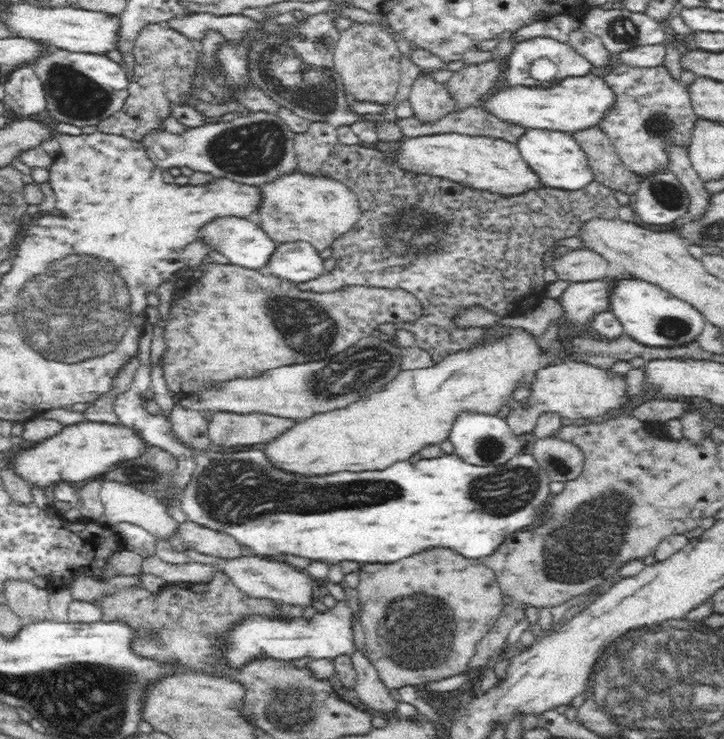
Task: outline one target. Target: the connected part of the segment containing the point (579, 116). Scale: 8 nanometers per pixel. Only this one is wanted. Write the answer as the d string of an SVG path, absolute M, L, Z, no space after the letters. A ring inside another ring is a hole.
M591 72L590 76L568 77L547 87L511 86L486 98L482 102L482 108L490 116L506 124L571 134L598 125L602 116L612 106L614 99L612 89L606 86L602 76L592 76Z

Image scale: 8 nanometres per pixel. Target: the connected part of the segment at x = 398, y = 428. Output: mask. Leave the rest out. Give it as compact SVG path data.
M509 328L508 338L492 339L491 343L490 338L488 338L488 342L482 342L482 346L474 346L471 350L464 350L464 352L458 352L458 354L454 354L454 356L448 356L444 358L442 362L438 362L438 364L434 363L434 366L425 369L401 370L398 376L385 386L384 391L362 398L362 400L358 400L356 404L352 404L344 408L344 410L336 410L336 412L330 412L330 414L320 414L320 416L314 416L314 418L310 418L310 420L304 420L304 422L296 424L292 430L288 430L288 434L282 434L280 438L276 438L276 440L266 448L266 450L268 450L268 456L270 456L270 460L272 460L274 464L278 464L280 468L290 470L290 472L298 472L298 474L332 474L332 472L340 472L340 470L384 470L384 468L392 466L393 463L415 459L425 446L446 446L454 420L456 420L462 412L476 412L478 414L490 415L498 414L502 406L509 404L512 398L511 395L518 388L518 384L530 386L535 372L538 369L550 365L548 362L550 358L553 358L556 362L560 361L561 352L557 350L555 345L544 351L537 342L538 338L535 338L535 336L532 336L523 328Z

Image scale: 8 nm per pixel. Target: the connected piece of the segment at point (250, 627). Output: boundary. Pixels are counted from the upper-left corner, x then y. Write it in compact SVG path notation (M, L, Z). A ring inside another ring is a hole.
M346 601L337 602L326 614L315 614L310 619L303 617L269 618L254 617L242 622L236 630L232 630L227 645L227 658L234 666L242 666L249 659L268 655L280 660L296 660L303 657L312 659L350 655L355 649L352 631L352 609Z

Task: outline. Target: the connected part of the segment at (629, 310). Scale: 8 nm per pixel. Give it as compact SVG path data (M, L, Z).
M634 277L613 278L609 282L609 308L617 321L624 327L624 332L634 341L644 346L672 347L691 343L704 328L705 318L691 304L668 294L655 284Z

